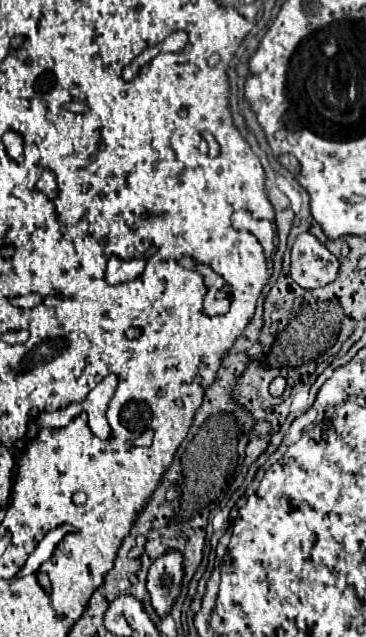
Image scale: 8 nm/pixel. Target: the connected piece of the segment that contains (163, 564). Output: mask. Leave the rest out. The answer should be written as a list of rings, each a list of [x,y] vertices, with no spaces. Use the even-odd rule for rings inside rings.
[[[168,552],[162,558],[154,560],[148,570],[148,592],[154,610],[164,618],[168,616],[176,596],[180,594],[182,582],[182,554]]]

